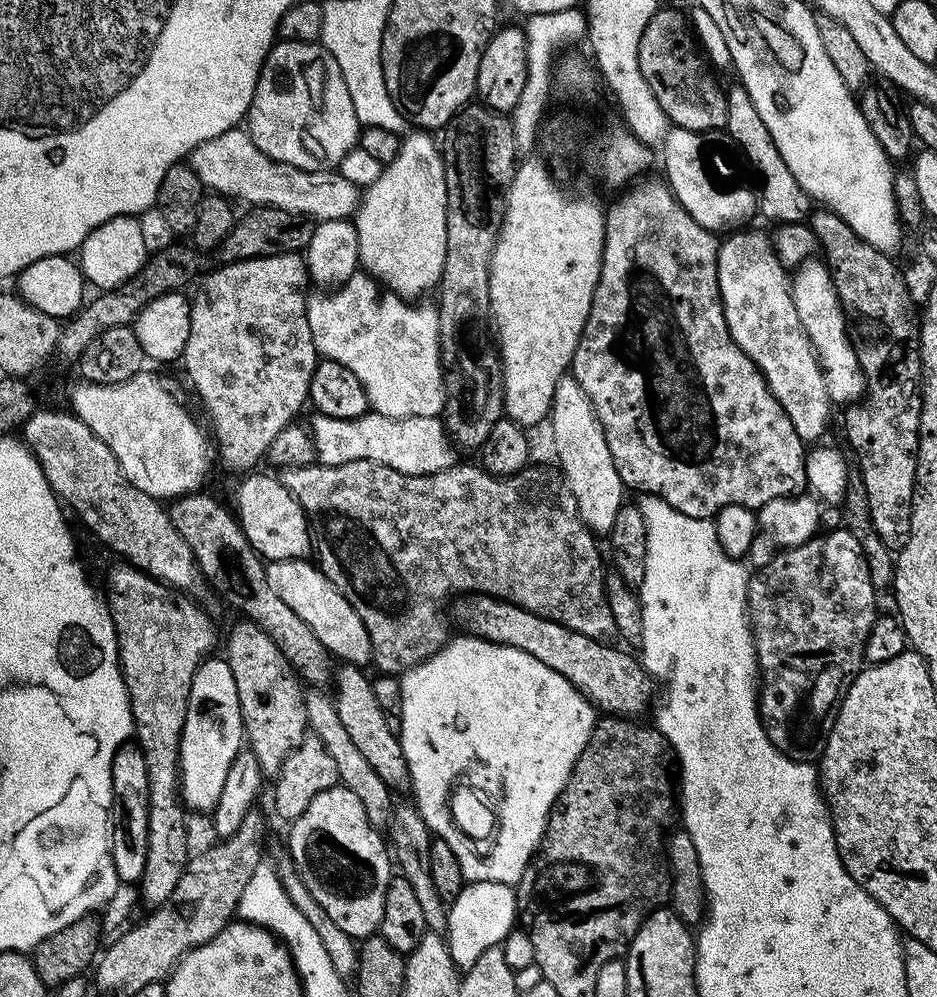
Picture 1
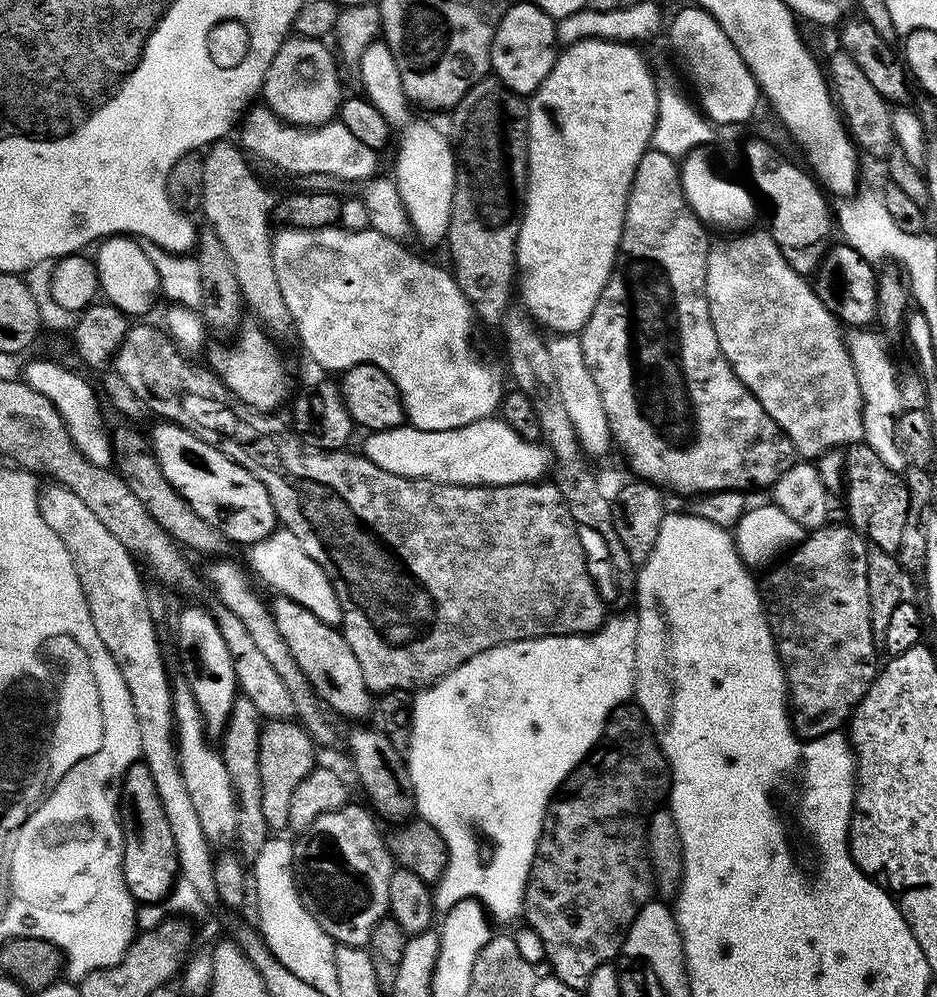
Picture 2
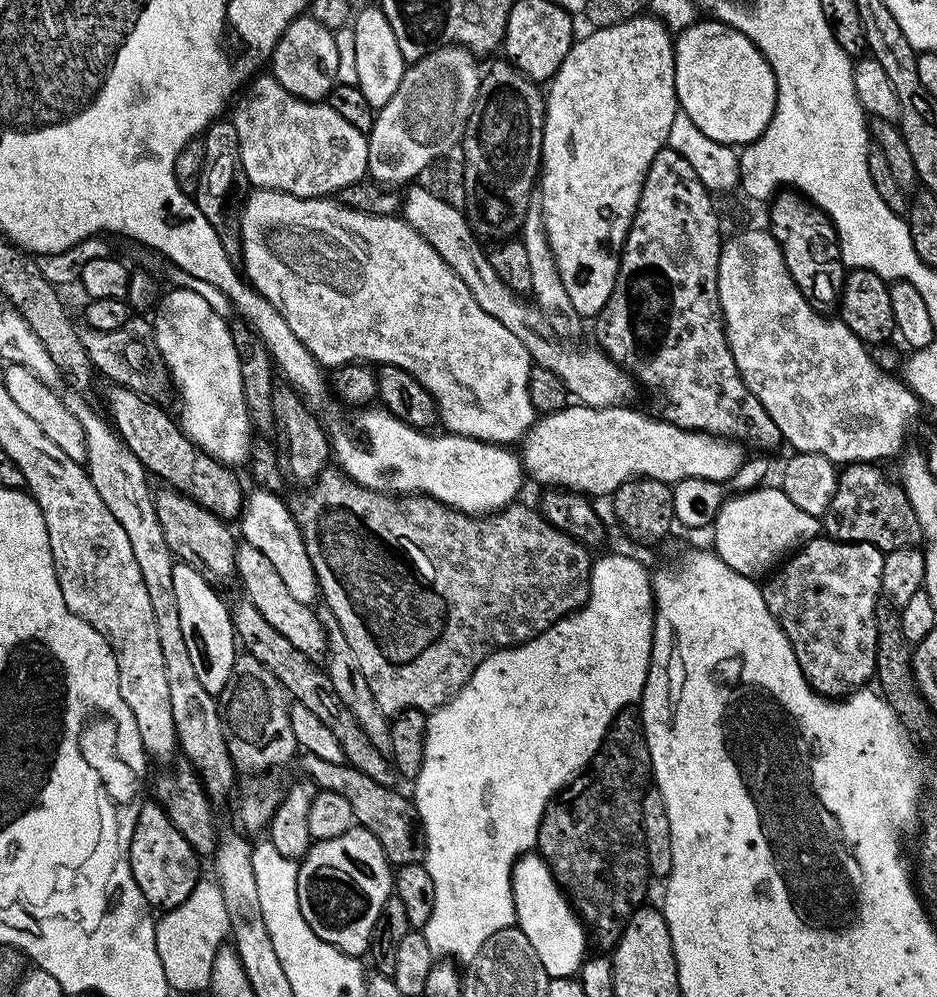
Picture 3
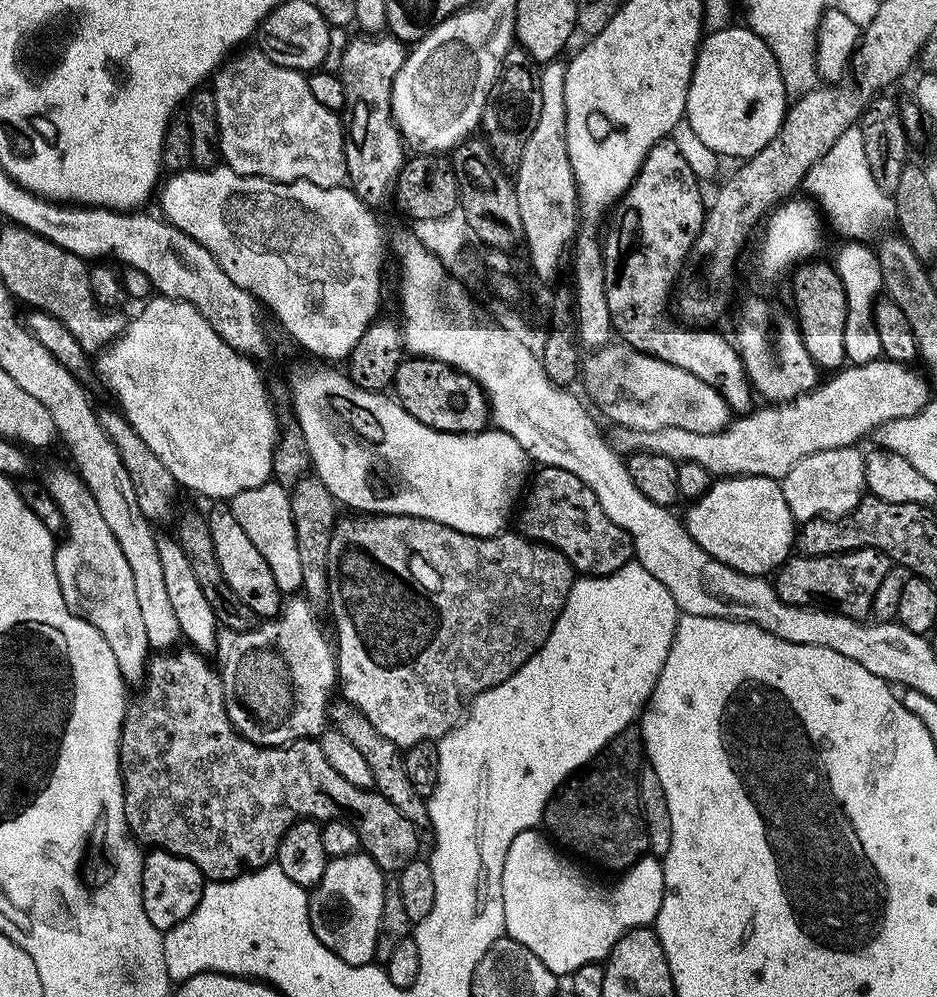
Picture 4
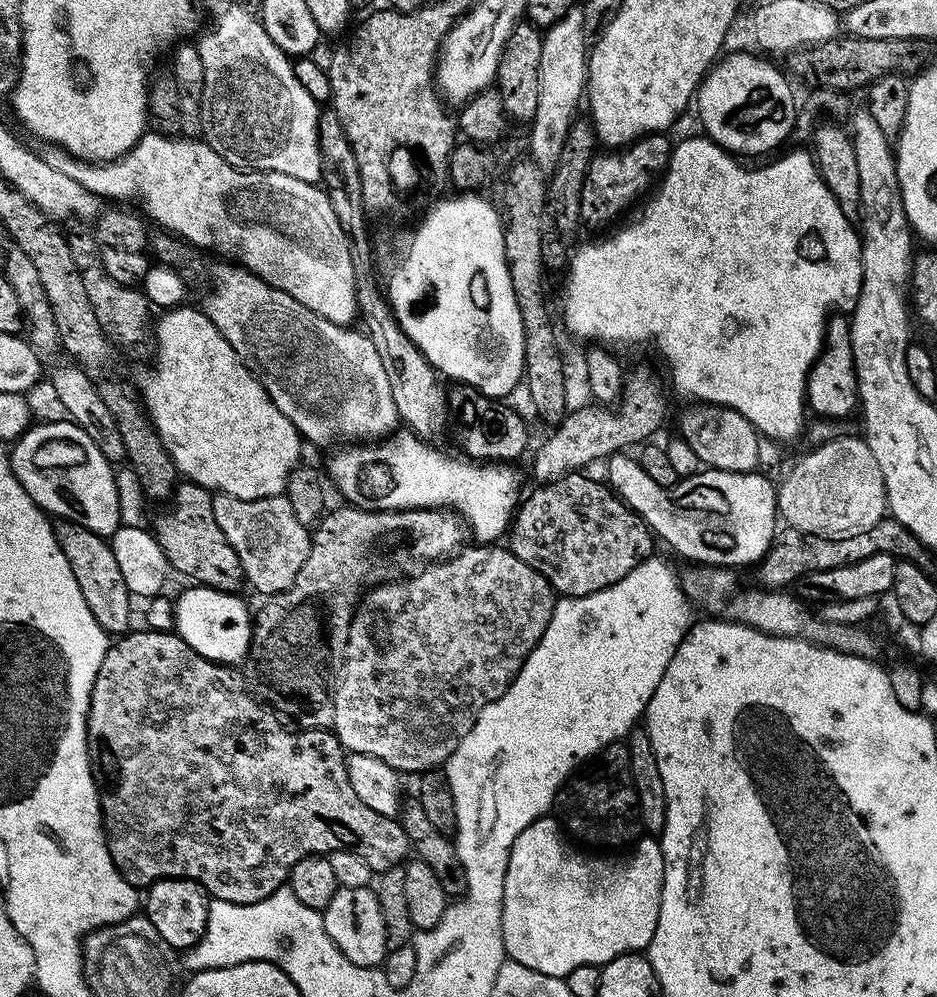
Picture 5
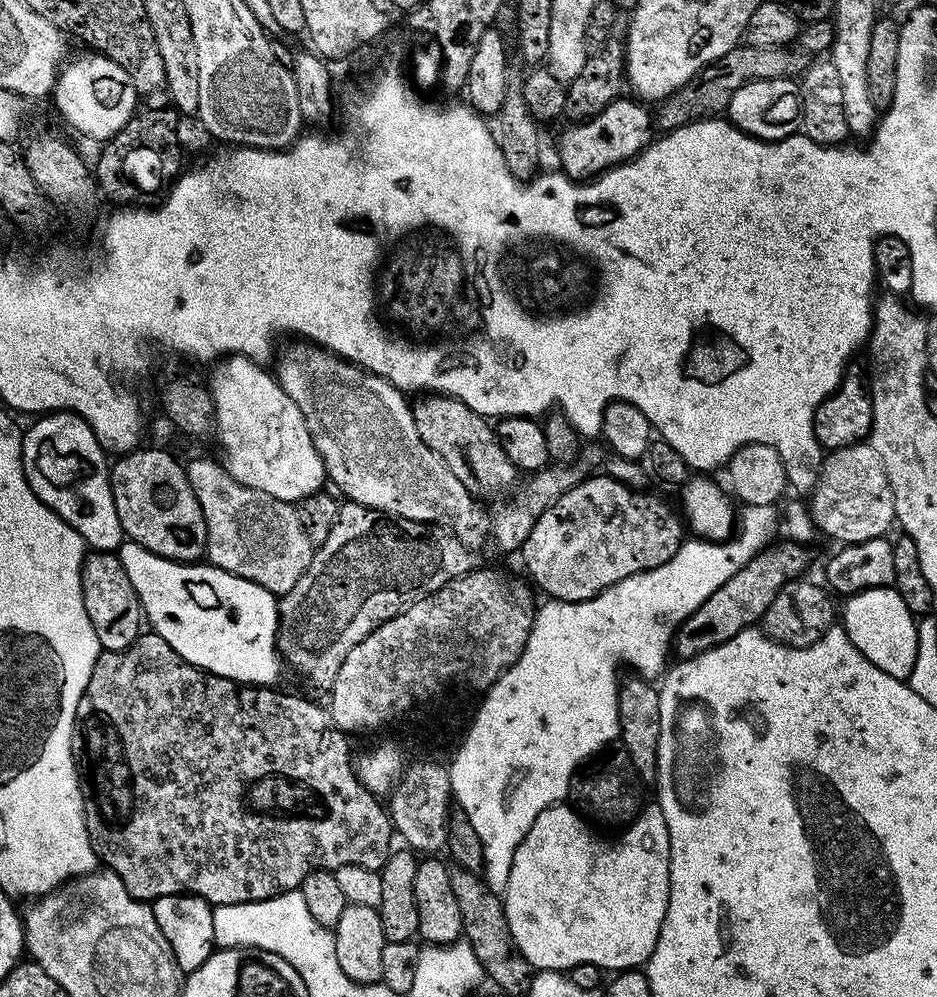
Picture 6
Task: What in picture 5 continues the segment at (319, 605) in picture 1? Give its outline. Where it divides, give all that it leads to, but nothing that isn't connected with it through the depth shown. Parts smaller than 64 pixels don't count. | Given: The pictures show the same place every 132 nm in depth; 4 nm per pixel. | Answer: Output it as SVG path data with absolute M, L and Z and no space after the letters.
M216 494L212 497L212 505L218 530L222 530L222 534L226 534L226 542L234 546L234 554L238 554L242 562L247 583L253 584L264 598L286 591L294 578L298 578L298 570L302 570L312 549L309 525L294 518L294 509L290 507L288 497L281 494L243 500Z

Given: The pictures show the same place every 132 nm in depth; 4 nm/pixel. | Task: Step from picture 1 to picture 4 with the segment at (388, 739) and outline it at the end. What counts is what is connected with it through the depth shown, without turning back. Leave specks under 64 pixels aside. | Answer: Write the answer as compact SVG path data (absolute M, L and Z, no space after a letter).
M224 502L213 504L216 505L212 509L207 509L206 519L210 538L213 539L214 554L218 558L218 567L222 569L222 578L226 578L230 590L234 590L234 594L238 594L238 598L242 598L242 602L250 606L253 617L271 618L280 615L282 593L278 582L274 582L274 573L266 558L262 558L254 542L250 542L246 530L238 526L238 518L234 518L231 507Z

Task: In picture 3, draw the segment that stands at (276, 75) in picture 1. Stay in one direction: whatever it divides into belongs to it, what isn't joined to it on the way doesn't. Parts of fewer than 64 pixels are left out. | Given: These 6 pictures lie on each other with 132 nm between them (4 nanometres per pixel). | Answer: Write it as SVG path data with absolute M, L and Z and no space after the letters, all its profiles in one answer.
M307 14L291 20L278 38L276 49L270 57L270 75L299 100L320 102L337 84L337 74L338 49L335 46L335 33L326 30L326 26L321 26L319 22L314 22L314 18Z

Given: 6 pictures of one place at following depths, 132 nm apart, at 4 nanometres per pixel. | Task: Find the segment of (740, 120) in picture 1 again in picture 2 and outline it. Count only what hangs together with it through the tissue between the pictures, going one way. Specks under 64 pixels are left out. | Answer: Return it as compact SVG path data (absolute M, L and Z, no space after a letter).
M764 140L746 141L744 160L752 175L751 183L762 197L758 212L762 220L764 216L763 227L794 271L802 277L811 277L824 261L830 247L828 235L834 232L834 212L831 207L828 209L829 197L825 189L817 183L811 171L803 172L794 161L787 160L774 145Z

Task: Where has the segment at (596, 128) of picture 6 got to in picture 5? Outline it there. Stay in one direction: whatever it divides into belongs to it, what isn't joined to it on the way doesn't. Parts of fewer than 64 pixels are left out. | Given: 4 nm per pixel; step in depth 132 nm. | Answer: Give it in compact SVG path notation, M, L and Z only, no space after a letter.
M645 134L619 150L604 150L592 157L586 170L586 182L582 182L580 219L587 227L588 224L596 228L599 224L610 223L653 187L652 175L663 173L668 167L668 159L672 157L674 144L666 137L664 134Z

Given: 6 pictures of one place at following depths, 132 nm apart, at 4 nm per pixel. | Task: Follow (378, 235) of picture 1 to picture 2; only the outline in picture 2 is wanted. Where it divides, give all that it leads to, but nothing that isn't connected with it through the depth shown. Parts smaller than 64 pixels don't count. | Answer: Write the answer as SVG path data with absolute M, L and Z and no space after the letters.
M382 40L371 43L362 52L362 58L356 62L356 68L360 74L360 82L364 89L365 97L381 111L388 124L400 130L404 127L404 133L400 136L400 144L396 154L396 164L394 166L393 179L399 187L399 196L403 200L404 209L407 210L408 218L412 223L415 235L419 235L428 242L440 241L447 235L449 226L449 216L453 208L453 192L456 185L456 161L452 150L451 139L435 128L432 124L427 124L424 120L410 122L410 101L402 88L402 78L399 77L398 64L394 56L390 53L388 44Z

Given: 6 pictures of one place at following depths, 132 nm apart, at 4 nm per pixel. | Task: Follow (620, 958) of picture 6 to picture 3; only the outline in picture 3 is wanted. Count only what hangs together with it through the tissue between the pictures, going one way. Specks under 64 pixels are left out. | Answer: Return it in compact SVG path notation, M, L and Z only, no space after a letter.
M525 854L512 867L512 897L516 907L515 927L530 938L530 946L534 946L534 954L538 954L538 962L542 962L548 977L575 977L589 951L590 936L583 920L576 915L576 909L553 878L547 862L538 854Z

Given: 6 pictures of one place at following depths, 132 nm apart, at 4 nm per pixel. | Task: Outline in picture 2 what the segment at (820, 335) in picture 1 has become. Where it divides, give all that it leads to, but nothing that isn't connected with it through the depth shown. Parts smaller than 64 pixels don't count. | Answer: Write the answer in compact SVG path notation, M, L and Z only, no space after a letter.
M852 330L846 336L849 356L852 359L853 368L857 372L857 382L861 390L860 398L863 408L860 414L862 426L864 427L864 437L862 440L863 443L870 446L870 450L874 450L874 454L878 454L878 458L882 458L882 462L886 462L886 466L890 466L890 470L903 473L906 465L904 463L904 456L900 453L898 438L896 437L896 418L901 413L898 373L896 374L896 368L892 365L892 360L888 357L888 352L884 349L883 342L874 333L868 331L872 330Z

